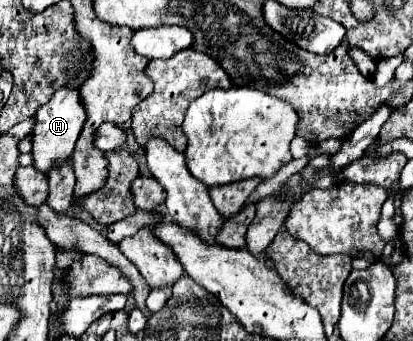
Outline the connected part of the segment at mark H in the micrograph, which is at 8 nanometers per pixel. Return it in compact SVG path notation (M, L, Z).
M61 86L47 104L39 106L35 116L37 116L37 124L33 128L33 166L47 174L53 166L57 166L67 156L71 156L75 142L87 122L87 112L79 96L79 90Z

